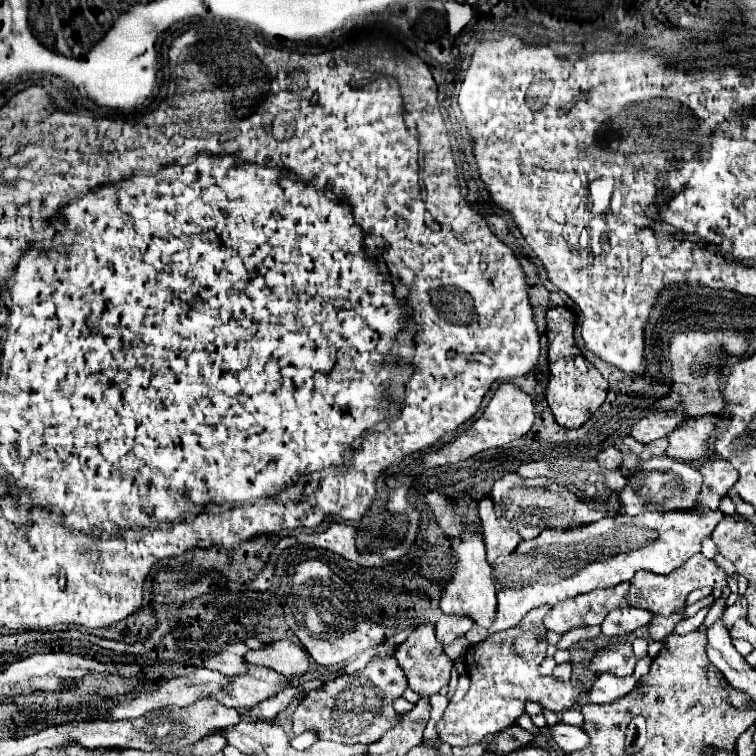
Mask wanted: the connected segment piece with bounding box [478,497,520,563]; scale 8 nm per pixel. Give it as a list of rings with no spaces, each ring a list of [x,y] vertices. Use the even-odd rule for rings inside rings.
[[[484,497],[478,501],[478,515],[482,521],[482,537],[488,549],[488,563],[494,563],[500,555],[512,553],[520,543],[520,537],[518,533],[500,527],[500,521],[496,519],[492,509],[492,499]]]

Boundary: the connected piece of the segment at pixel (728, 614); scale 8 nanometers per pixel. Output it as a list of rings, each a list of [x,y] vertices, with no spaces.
[[[738,595],[736,603],[730,605],[730,607],[724,611],[724,623],[726,623],[726,627],[730,629],[732,623],[734,623],[738,617],[746,617],[746,599],[744,599],[742,595]]]

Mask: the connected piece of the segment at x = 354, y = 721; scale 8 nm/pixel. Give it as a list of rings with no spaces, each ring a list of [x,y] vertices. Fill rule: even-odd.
[[[390,649],[384,657],[372,657],[370,663],[362,669],[356,671],[354,675],[348,677],[348,681],[342,679],[334,679],[328,681],[324,687],[310,691],[300,705],[294,711],[294,733],[304,733],[304,731],[316,731],[320,735],[320,739],[326,741],[336,741],[336,743],[372,743],[372,741],[380,741],[382,735],[386,731],[390,731],[392,727],[396,727],[400,723],[400,713],[394,711],[394,699],[402,697],[404,691],[408,689],[406,683],[406,675],[400,669],[396,657],[394,657],[396,649]]]

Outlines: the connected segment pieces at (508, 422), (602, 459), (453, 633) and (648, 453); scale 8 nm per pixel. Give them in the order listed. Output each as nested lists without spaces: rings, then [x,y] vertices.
[[[502,383],[494,391],[488,407],[482,413],[482,417],[478,417],[474,421],[474,425],[470,425],[468,429],[460,431],[458,437],[452,443],[446,443],[438,451],[434,451],[434,459],[426,459],[426,465],[452,465],[452,463],[468,459],[468,457],[472,457],[472,455],[476,455],[484,449],[502,447],[502,445],[510,443],[514,439],[524,437],[530,431],[532,421],[534,421],[534,401],[532,401],[532,397],[512,383]]]
[[[608,447],[604,451],[600,451],[596,457],[594,457],[604,469],[618,469],[620,463],[622,463],[622,455],[616,447]]]
[[[442,613],[442,617],[436,623],[436,637],[446,645],[446,643],[452,643],[456,637],[464,635],[466,631],[470,631],[472,625],[474,625],[474,621],[468,615]]]
[[[658,439],[658,441],[654,441],[654,443],[648,443],[648,445],[644,445],[644,451],[640,453],[640,459],[650,459],[650,457],[664,455],[664,451],[666,451],[666,445],[668,445],[668,441],[666,441],[666,439]]]

